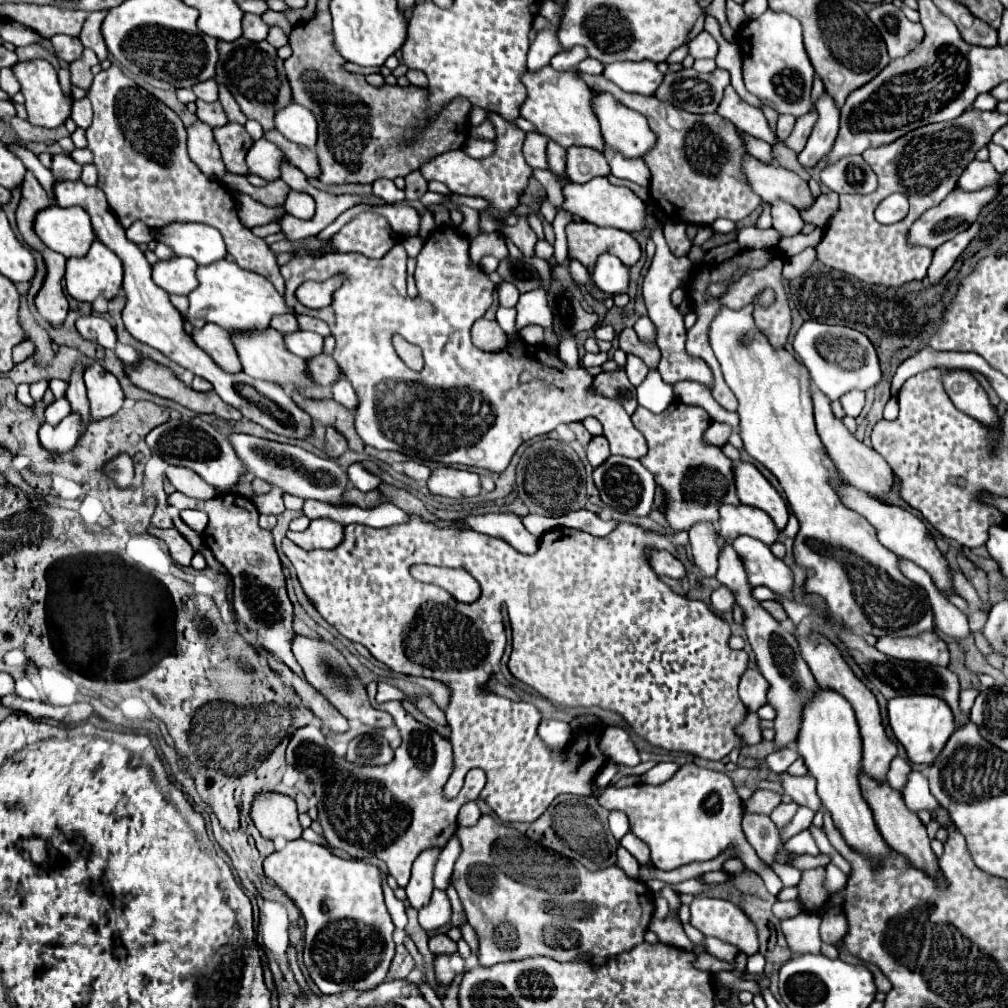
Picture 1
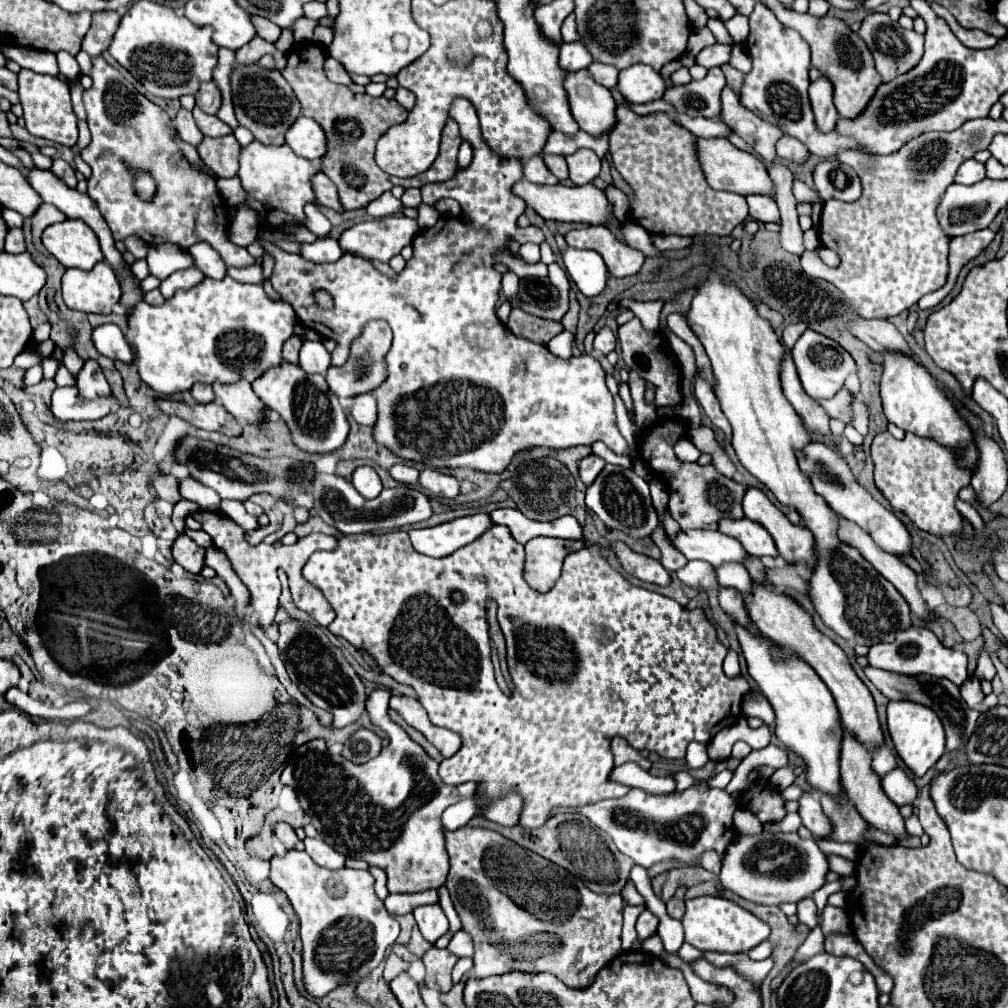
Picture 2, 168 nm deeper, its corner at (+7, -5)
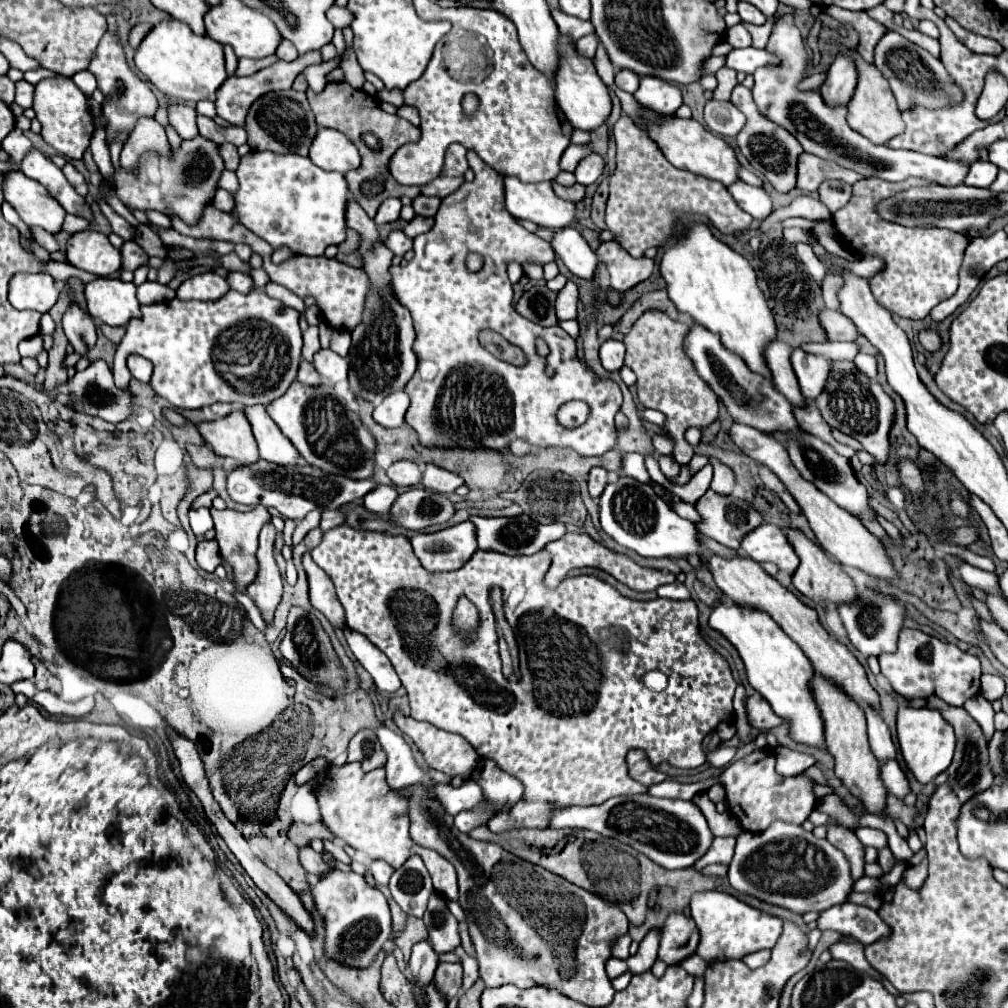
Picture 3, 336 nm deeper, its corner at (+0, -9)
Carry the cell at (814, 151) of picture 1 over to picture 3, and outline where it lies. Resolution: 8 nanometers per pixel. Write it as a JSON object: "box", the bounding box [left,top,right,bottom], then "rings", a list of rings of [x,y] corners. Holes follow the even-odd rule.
{"box":[820,57,856,105],"rings":[[[836,57],[828,69],[828,77],[820,87],[820,95],[828,105],[846,105],[856,89],[856,67],[846,57]]]}

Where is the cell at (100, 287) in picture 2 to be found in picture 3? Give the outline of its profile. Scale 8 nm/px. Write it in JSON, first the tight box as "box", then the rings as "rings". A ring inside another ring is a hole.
{"box":[84,277,140,325],"rings":[[[98,277],[84,287],[86,307],[94,319],[108,325],[126,325],[130,317],[140,317],[136,285],[122,279]]]}

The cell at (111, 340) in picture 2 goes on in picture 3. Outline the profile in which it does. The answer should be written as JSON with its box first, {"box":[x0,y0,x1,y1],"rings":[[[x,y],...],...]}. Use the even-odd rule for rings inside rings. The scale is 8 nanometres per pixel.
{"box":[126,353,152,383],"rings":[[[132,353],[126,361],[128,361],[128,369],[130,369],[134,379],[138,379],[142,383],[150,381],[150,377],[152,377],[152,363],[148,359],[144,359],[142,355],[134,355]]]}

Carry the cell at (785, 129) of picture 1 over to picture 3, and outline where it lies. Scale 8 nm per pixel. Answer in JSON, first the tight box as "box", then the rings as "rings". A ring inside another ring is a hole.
{"box":[796,153,862,193],"rings":[[[802,153],[798,157],[796,187],[800,187],[806,193],[812,193],[826,179],[844,179],[846,183],[854,185],[862,177],[858,173],[854,173],[854,171],[848,171],[848,169],[842,169],[840,165],[834,165],[834,161],[830,163],[826,159],[814,157],[810,153]]]}

